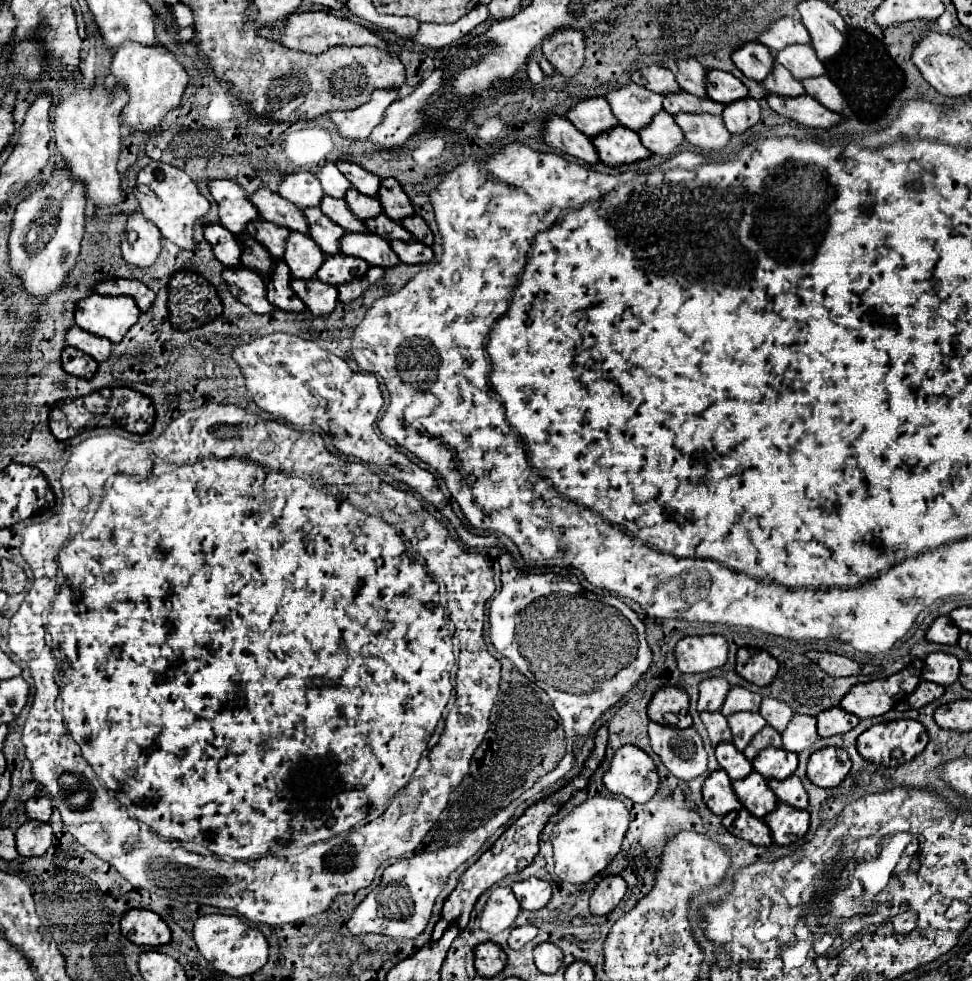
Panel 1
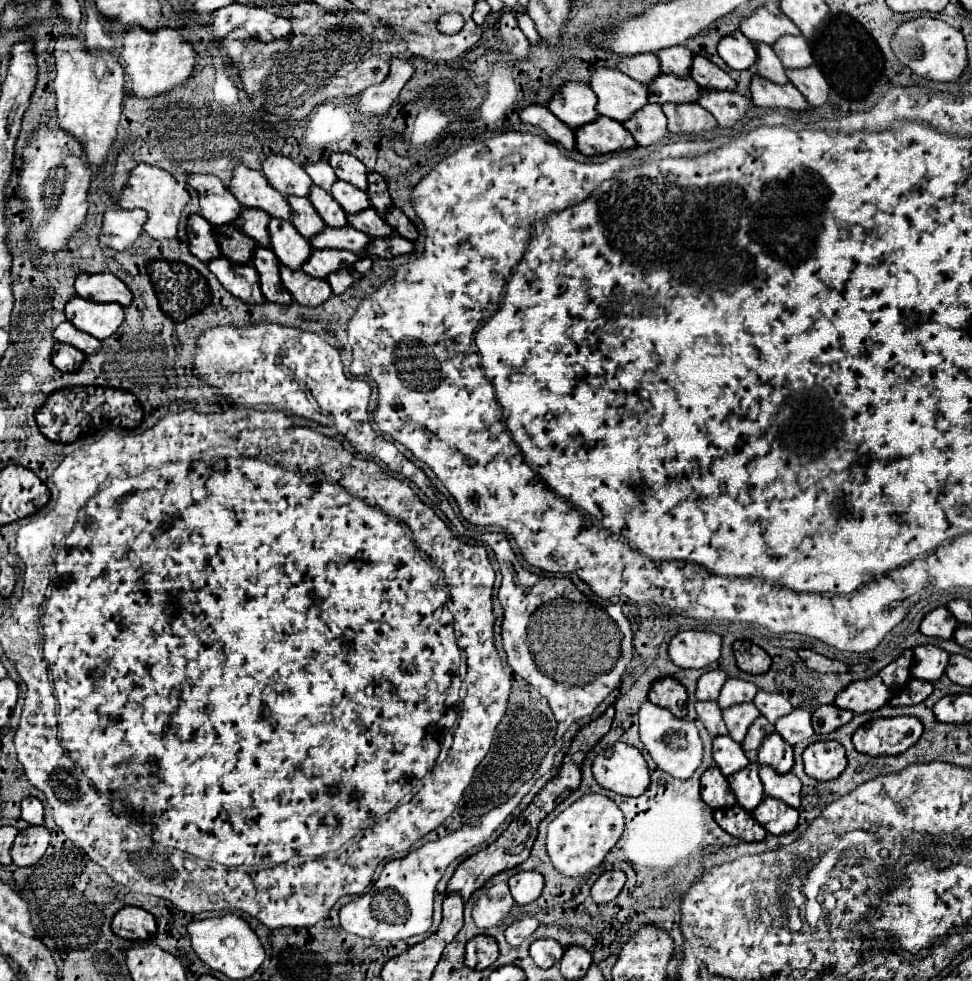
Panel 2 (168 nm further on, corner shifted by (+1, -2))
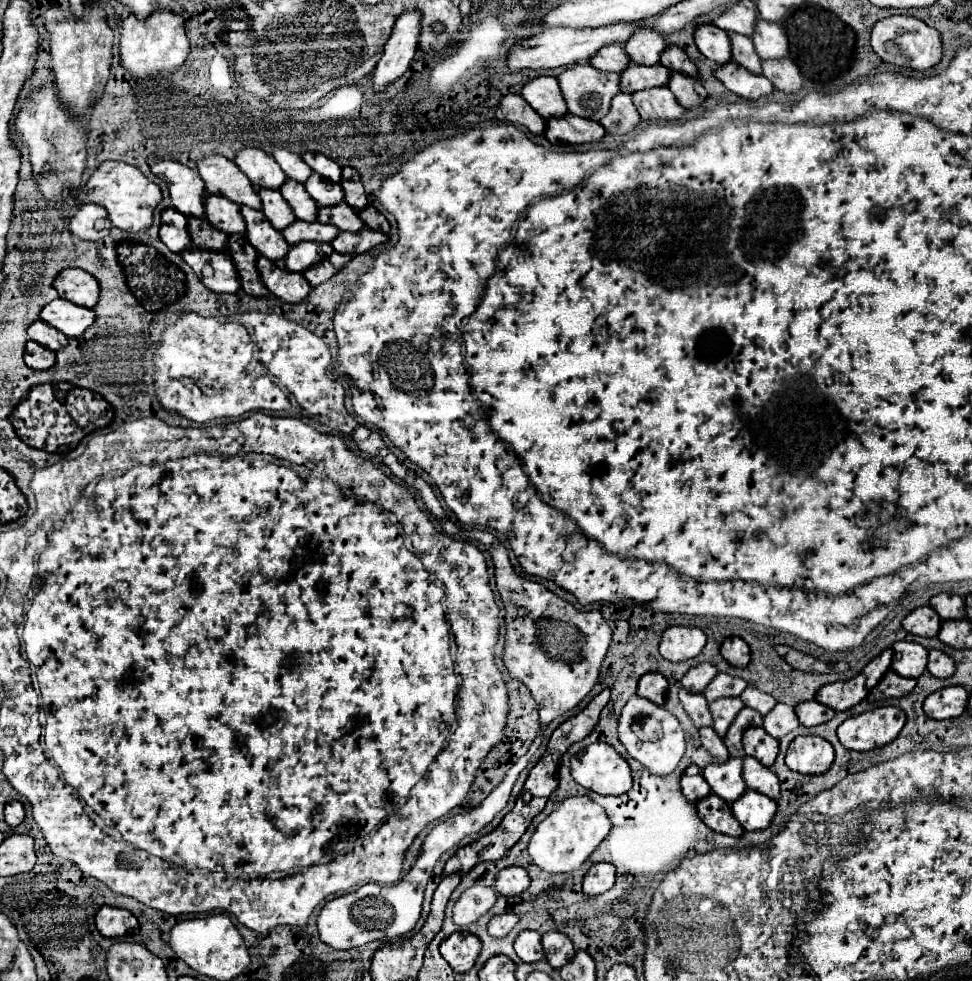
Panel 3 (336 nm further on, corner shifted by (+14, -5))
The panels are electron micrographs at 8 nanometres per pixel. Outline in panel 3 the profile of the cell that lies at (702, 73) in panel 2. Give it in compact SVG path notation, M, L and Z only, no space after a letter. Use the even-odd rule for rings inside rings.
M667 46L661 52L661 64L673 72L685 72L689 76L697 76L695 64L687 58L683 48L679 48L679 46Z

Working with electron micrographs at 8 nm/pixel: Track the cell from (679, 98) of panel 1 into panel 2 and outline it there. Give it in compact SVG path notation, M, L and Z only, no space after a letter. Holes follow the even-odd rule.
M664 73L652 81L648 93L650 93L650 103L658 103L658 105L696 103L700 97L700 89L692 79L666 77Z

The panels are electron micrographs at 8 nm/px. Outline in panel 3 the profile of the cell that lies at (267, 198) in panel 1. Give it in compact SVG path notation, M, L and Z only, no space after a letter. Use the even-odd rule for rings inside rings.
M219 154L201 156L197 158L197 170L209 194L229 198L239 206L249 206L255 210L261 208L255 188L249 184L249 178L233 164L233 160L227 160Z

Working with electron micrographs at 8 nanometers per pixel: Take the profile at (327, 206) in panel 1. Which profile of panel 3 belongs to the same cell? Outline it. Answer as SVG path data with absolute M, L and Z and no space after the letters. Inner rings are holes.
M291 178L285 180L285 184L279 188L281 196L287 200L287 204L291 206L293 214L299 220L305 222L313 222L317 220L317 204L311 200L311 196L305 192L305 186L301 182L295 182Z

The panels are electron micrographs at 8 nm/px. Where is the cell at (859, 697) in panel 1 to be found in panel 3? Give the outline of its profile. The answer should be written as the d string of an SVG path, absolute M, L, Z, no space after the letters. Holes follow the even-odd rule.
M859 674L851 680L845 682L833 682L825 684L823 688L817 690L815 700L833 708L833 710L849 710L855 704L859 704L867 696L867 686L865 686L865 676Z

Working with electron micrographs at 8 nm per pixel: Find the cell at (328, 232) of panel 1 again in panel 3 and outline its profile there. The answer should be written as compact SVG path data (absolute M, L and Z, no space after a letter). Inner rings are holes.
M261 188L259 198L261 198L261 212L269 218L271 226L275 230L283 230L291 224L291 220L295 216L293 216L289 204L285 204L285 198L279 194L279 190Z

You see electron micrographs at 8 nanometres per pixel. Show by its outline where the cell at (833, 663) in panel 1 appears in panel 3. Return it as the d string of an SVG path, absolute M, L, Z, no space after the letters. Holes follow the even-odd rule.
M775 646L775 650L777 650L777 654L779 654L781 658L785 658L785 660L787 660L793 668L797 668L797 670L803 670L803 672L829 672L829 670L831 670L825 662L815 660L813 656L807 656L807 654L803 654L803 652L795 650L795 648Z

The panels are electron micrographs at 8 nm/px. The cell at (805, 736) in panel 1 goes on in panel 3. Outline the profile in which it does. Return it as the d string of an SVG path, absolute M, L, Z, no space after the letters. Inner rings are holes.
M781 702L769 714L765 714L765 718L763 718L765 732L769 736L775 736L775 738L785 736L787 732L791 732L797 726L799 726L799 720L797 720L795 710L787 704L781 704Z

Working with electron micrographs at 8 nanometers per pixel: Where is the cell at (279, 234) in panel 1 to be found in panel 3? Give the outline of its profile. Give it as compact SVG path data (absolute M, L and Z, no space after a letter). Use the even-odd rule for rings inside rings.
M207 194L205 196L205 218L225 234L245 232L245 222L241 220L239 206L227 198Z

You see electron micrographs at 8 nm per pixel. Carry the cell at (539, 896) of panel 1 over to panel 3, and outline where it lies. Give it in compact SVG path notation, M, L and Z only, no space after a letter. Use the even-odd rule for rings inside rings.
M509 866L497 872L495 876L495 888L501 896L519 896L529 886L529 874L525 868Z

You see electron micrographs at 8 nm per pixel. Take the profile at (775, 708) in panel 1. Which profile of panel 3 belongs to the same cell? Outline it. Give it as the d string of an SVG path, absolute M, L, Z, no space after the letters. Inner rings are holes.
M747 686L747 688L741 692L739 698L743 700L745 706L757 710L757 712L763 714L763 716L765 716L765 714L775 706L775 704L777 704L777 700L773 700L773 696L761 692L761 690L755 688L755 686Z

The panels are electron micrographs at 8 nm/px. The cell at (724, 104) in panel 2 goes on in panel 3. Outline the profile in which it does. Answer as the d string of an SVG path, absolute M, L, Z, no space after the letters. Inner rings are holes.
M669 72L669 82L667 82L669 90L675 94L677 102L683 108L693 108L703 104L703 100L707 98L705 88L701 86L701 82L697 78L685 76L683 72Z

